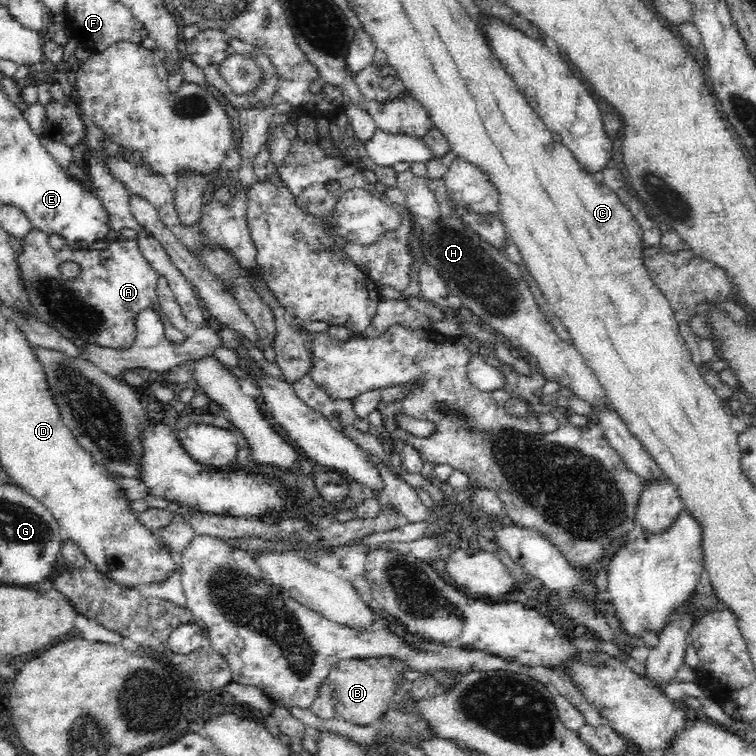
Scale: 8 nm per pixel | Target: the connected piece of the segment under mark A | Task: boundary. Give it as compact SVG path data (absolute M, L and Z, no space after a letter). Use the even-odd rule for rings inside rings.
M32 228L21 240L22 251L16 254L30 308L42 323L70 341L80 338L86 344L125 349L130 348L138 336L138 317L142 310L150 309L160 317L166 339L177 344L187 339L160 308L156 293L160 276L144 259L135 240L120 236L109 241L104 250L72 250L67 246L56 251L48 244L48 238L41 230ZM66 260L82 266L77 280L66 280L60 275L60 264Z

